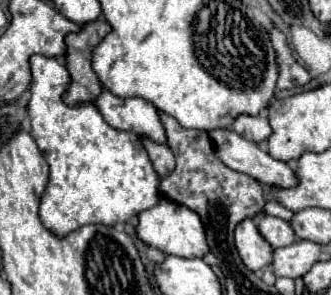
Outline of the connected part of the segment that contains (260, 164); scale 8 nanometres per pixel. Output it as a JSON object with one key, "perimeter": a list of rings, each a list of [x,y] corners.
{"perimeter":[[[219,129],[219,131],[211,131],[211,141],[215,145],[215,153],[219,155],[219,159],[239,171],[239,173],[245,173],[249,177],[253,177],[255,181],[267,185],[267,187],[281,187],[281,189],[291,189],[295,187],[299,181],[297,181],[297,175],[293,171],[293,167],[289,163],[283,163],[283,161],[277,161],[273,159],[267,151],[259,149],[257,143],[251,143],[249,139],[243,139],[241,135],[237,135],[233,129]]]}

